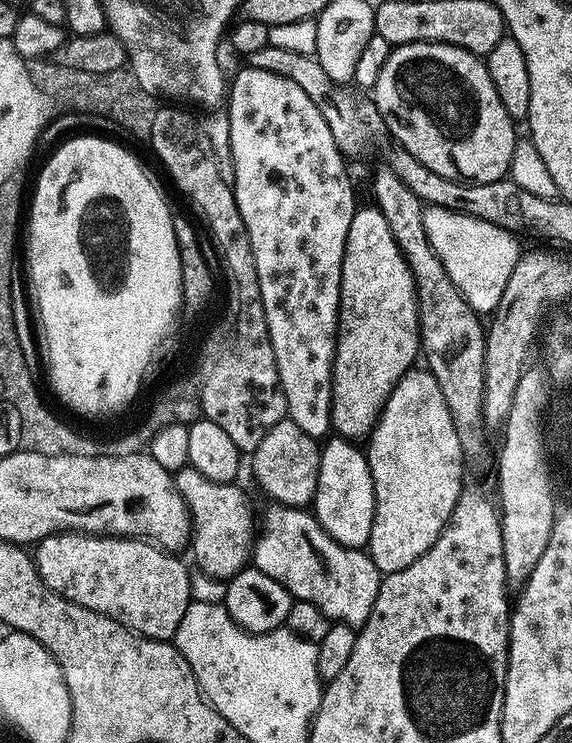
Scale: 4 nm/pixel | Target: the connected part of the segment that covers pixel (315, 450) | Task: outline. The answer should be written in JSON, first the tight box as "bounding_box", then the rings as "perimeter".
{"bounding_box":[250,418,321,508],"perimeter":[[[285,418],[270,429],[250,456],[252,472],[265,494],[272,499],[269,501],[285,508],[304,508],[315,501],[320,449],[321,445],[298,430],[293,420]]]}

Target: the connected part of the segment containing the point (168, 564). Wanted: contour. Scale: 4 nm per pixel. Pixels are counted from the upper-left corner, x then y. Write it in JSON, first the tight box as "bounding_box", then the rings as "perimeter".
{"bounding_box":[34,530,192,641],"perimeter":[[[67,530],[47,536],[44,540],[39,541],[34,548],[36,573],[42,578],[42,582],[45,586],[57,592],[63,600],[69,600],[78,606],[86,606],[98,614],[106,614],[110,618],[114,618],[118,621],[119,624],[126,625],[130,632],[136,632],[140,636],[149,636],[152,640],[166,641],[173,639],[175,631],[178,630],[178,624],[182,620],[182,616],[186,614],[187,606],[192,600],[192,591],[190,590],[190,582],[188,581],[190,568],[189,565],[184,565],[183,562],[179,560],[180,558],[179,555],[165,552],[163,548],[143,538],[121,538],[113,534],[85,534],[75,530]]]}

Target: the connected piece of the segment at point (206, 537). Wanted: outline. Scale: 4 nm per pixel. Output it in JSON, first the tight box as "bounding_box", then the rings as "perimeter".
{"bounding_box":[175,466,254,580],"perimeter":[[[191,466],[175,473],[178,494],[188,504],[192,518],[190,552],[196,555],[195,567],[219,580],[231,580],[244,571],[254,552],[254,524],[248,496],[235,483],[219,484]]]}

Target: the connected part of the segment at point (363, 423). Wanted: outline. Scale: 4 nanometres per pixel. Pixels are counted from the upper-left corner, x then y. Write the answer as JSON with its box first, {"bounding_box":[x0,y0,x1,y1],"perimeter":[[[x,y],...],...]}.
{"bounding_box":[332,207,421,442],"perimeter":[[[357,207],[350,234],[346,234],[340,275],[340,321],[336,327],[336,357],[332,360],[332,428],[353,442],[359,441],[359,436],[367,437],[397,381],[415,365],[412,363],[421,352],[420,301],[412,267],[380,209]]]}

